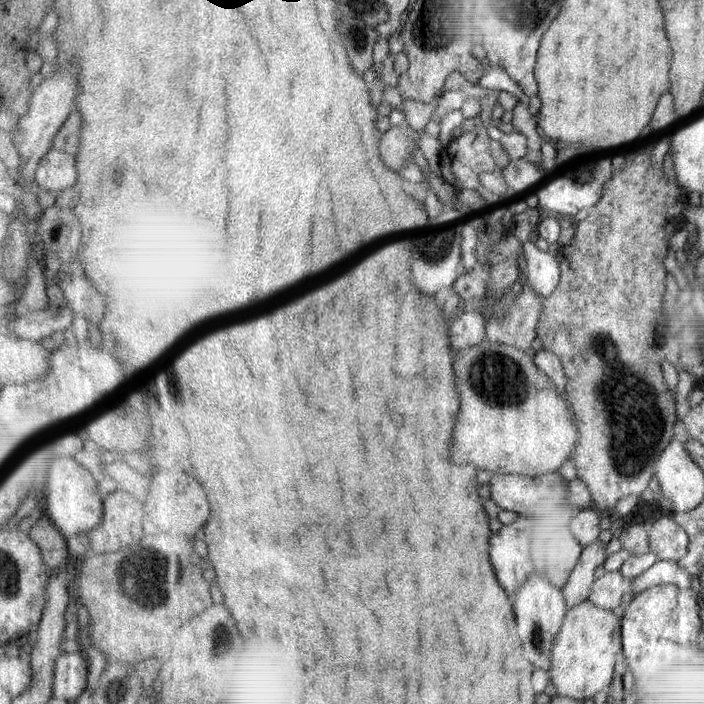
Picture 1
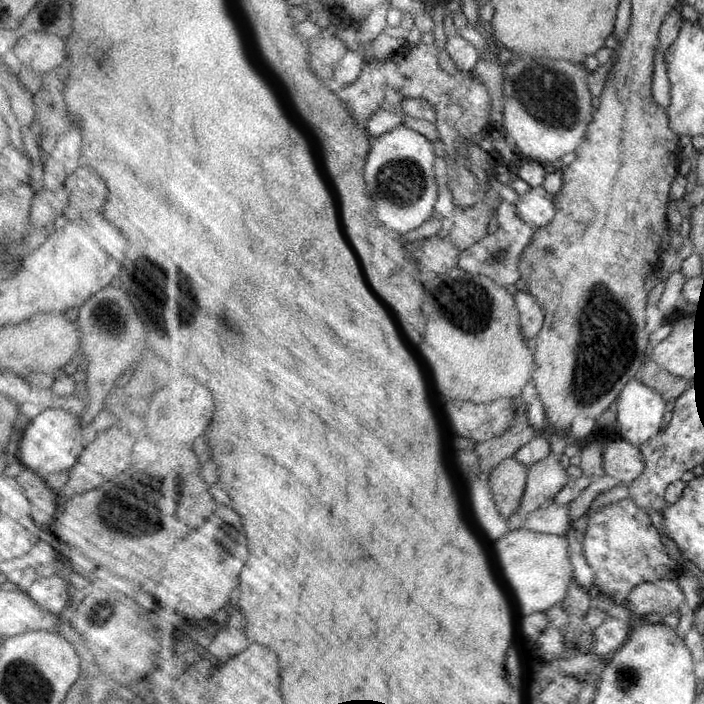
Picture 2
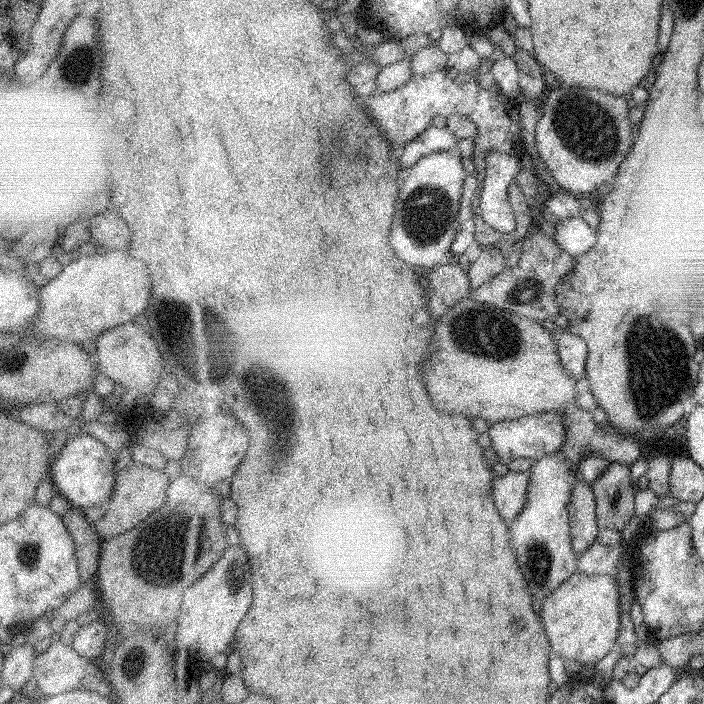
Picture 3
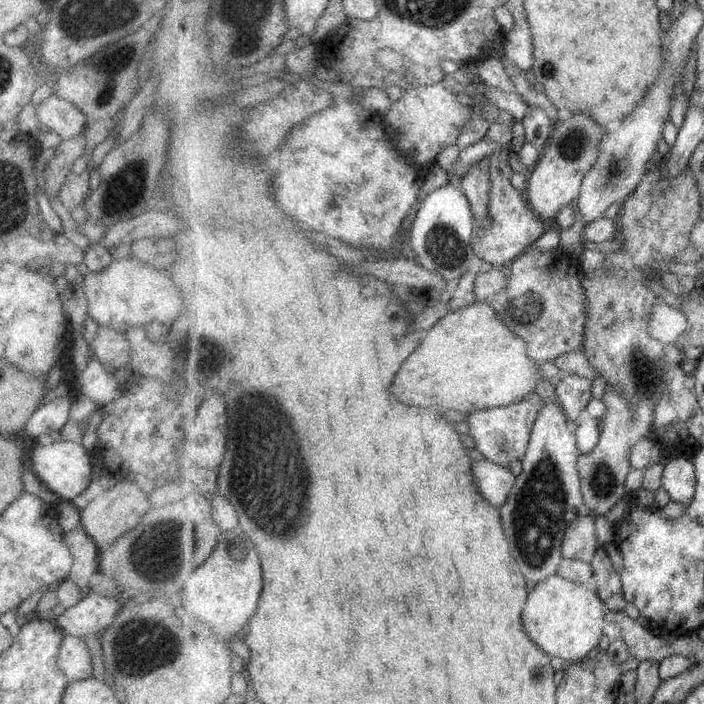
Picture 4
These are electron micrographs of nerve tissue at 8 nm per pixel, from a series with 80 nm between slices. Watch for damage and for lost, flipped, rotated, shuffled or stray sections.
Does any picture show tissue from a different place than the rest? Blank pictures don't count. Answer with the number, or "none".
none

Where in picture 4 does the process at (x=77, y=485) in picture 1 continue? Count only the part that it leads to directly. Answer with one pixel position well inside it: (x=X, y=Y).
(x=63, y=467)

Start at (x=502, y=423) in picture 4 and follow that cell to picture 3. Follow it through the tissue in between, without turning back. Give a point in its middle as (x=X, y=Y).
(x=537, y=437)

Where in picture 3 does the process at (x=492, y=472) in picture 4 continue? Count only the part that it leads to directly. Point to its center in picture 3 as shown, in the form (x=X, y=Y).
(x=512, y=493)

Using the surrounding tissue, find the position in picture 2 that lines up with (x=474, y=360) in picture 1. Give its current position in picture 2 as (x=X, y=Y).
(x=452, y=289)

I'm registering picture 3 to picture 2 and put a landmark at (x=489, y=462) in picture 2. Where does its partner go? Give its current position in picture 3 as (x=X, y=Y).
(x=558, y=483)

